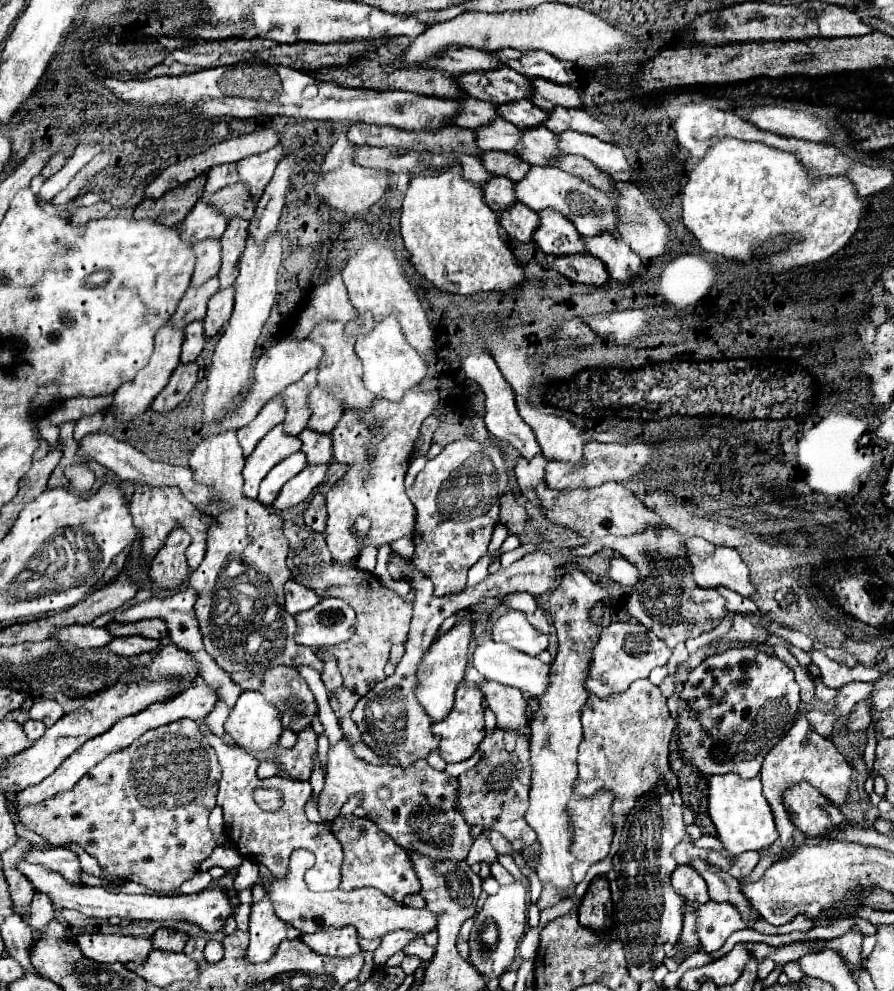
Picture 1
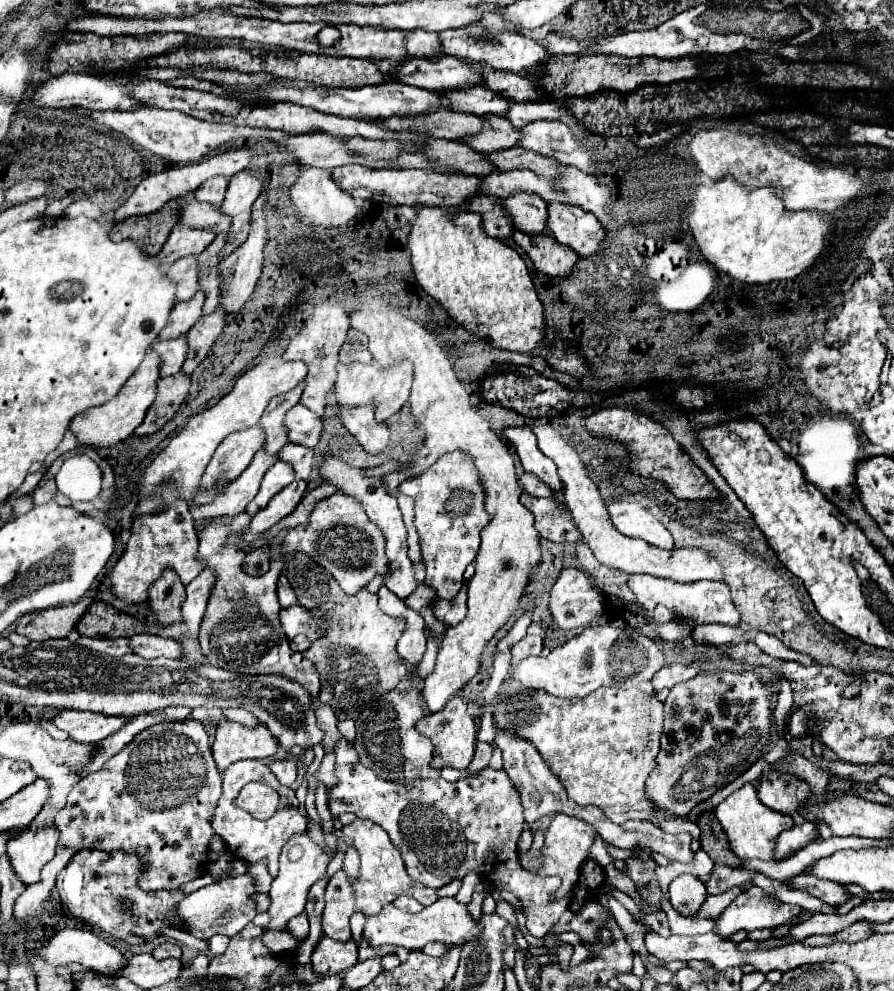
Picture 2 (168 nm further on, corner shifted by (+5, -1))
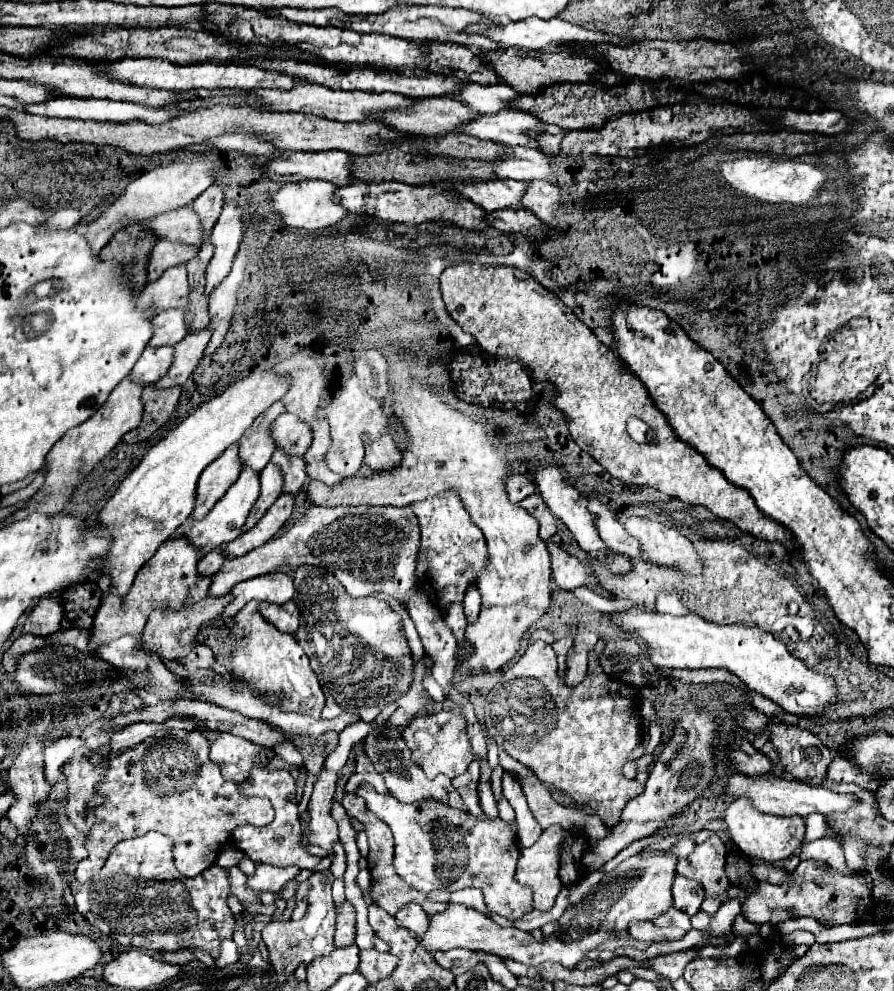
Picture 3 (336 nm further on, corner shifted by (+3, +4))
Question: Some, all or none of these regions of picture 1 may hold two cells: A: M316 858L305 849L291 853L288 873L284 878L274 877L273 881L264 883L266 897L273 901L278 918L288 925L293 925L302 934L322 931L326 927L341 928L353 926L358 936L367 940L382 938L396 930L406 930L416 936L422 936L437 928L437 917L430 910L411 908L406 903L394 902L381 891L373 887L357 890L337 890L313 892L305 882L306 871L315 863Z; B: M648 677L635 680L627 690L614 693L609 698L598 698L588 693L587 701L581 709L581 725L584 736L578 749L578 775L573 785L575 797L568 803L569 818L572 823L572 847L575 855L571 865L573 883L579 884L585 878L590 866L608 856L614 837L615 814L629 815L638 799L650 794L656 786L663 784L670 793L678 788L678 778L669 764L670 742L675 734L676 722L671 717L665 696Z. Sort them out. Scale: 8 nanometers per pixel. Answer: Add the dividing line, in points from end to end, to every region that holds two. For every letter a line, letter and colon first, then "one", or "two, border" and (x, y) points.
A: one
B: two, border (574, 797), (591, 797), (595, 793), (607, 790), (612, 796), (610, 810), (613, 815)

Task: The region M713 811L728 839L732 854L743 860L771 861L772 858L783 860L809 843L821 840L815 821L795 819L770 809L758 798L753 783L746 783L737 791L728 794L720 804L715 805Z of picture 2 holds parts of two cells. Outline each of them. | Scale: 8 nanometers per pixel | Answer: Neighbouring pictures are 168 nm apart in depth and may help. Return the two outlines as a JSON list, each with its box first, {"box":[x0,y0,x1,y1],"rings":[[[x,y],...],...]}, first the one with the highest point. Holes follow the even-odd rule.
[{"box":[713,783,795,861],"rings":[[[746,783],[740,789],[728,794],[720,804],[713,809],[716,819],[718,819],[724,834],[728,839],[728,844],[732,854],[740,859],[758,859],[761,861],[771,861],[776,845],[776,838],[794,826],[795,818],[782,813],[777,813],[770,809],[758,798],[757,789],[753,783]]]},{"box":[773,818,820,860],"rings":[[[796,818],[792,828],[783,831],[776,838],[776,845],[773,852],[774,860],[783,860],[799,849],[803,849],[813,841],[819,841],[820,831],[815,821],[807,821],[803,818]]]}]

